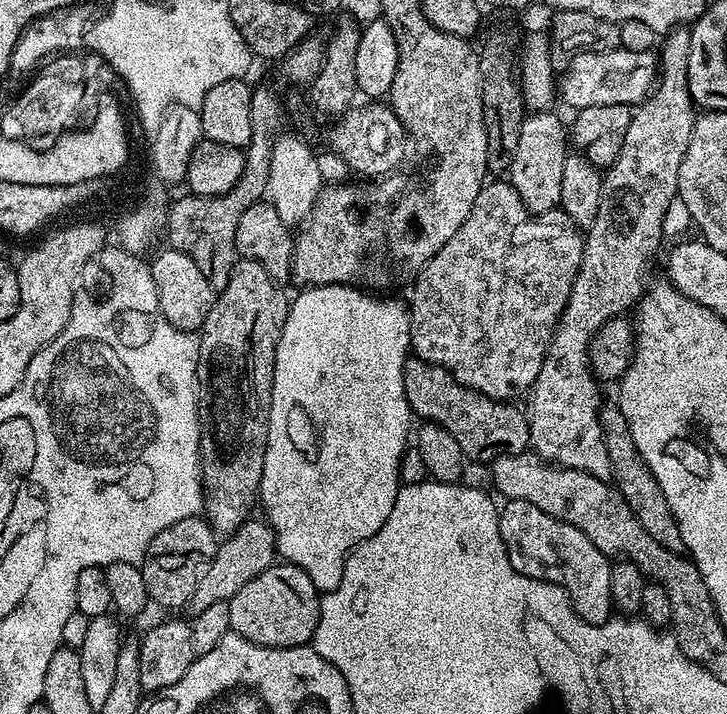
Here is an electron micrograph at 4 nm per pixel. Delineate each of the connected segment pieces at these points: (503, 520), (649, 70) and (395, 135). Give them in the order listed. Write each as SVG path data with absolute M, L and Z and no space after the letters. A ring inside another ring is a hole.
M508 500L499 509L500 533L510 558L510 566L518 574L526 574L531 580L544 580L558 586L568 594L568 601L586 622L605 624L613 615L610 594L610 570L612 564L582 530L530 506L530 502Z
M615 48L605 52L577 52L571 57L568 69L558 80L558 96L561 101L579 110L592 106L635 106L652 91L658 75L658 56L655 51L639 52Z
M368 102L365 108L353 106L335 121L336 124L328 132L328 144L353 168L356 172L361 172L368 178L379 178L390 176L401 167L404 160L404 147L410 144L406 135L406 125L396 116L395 111L384 102Z

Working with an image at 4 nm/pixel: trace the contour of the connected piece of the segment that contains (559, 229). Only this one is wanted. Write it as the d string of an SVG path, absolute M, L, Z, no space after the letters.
M485 183L481 188L478 198L474 198L474 206L470 210L470 218L458 226L458 234L434 254L434 258L426 261L423 268L415 273L416 285L412 288L412 304L410 303L410 335L412 335L411 351L419 359L442 366L460 384L481 392L491 398L491 400L502 400L505 402L515 401L515 396L520 396L529 391L538 378L538 370L544 361L544 355L548 353L548 343L552 341L552 334L556 330L556 325L560 322L560 316L564 313L566 302L570 298L570 290L574 286L574 278L580 269L580 263L584 257L584 236L581 229L577 228L565 212L559 207L551 208L548 212L531 212L518 198L518 190L514 190L511 183L492 184Z

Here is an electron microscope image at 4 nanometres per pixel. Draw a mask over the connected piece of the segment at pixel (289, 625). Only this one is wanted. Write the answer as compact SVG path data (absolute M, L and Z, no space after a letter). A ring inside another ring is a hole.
M277 562L262 570L258 578L250 578L238 594L229 600L230 629L267 648L303 648L309 643L318 626L322 596L317 592L310 574L287 562Z

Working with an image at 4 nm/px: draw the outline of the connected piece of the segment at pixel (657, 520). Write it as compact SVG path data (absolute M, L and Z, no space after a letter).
M605 403L601 407L600 424L604 428L606 454L610 454L611 483L622 494L622 498L626 498L630 510L634 510L634 518L638 518L638 522L642 522L646 534L650 534L650 538L654 538L654 542L675 552L683 553L684 543L682 534L678 534L678 522L674 522L674 514L670 514L670 506L666 502L666 494L662 494L662 486L658 486L650 466L646 466L642 454L638 454L638 446L634 446L634 438L630 434L626 414L622 414L619 403Z

